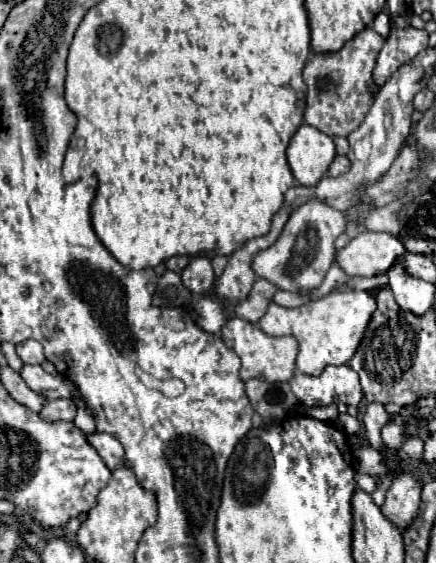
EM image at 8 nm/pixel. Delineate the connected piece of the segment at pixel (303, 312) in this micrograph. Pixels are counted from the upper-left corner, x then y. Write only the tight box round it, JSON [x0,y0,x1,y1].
[257,290,375,376]

